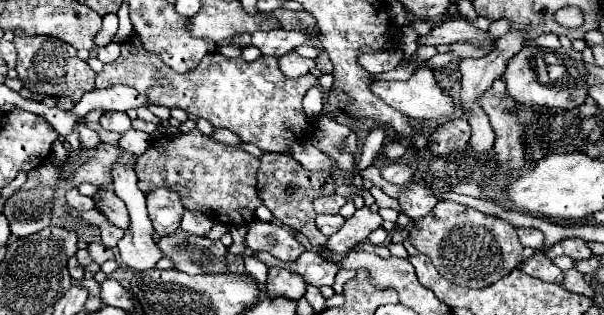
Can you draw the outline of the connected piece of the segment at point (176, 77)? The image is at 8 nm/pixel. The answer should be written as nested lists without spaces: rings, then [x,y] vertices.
[[[135,32],[129,38],[121,40],[119,46],[121,46],[121,56],[115,62],[103,66],[103,70],[97,74],[95,88],[109,88],[115,84],[131,86],[131,88],[139,90],[143,96],[147,96],[153,104],[167,106],[167,108],[181,108],[185,112],[197,114],[197,116],[209,120],[215,128],[227,128],[227,130],[235,132],[237,136],[243,138],[243,142],[255,144],[263,152],[283,154],[289,150],[289,146],[293,146],[297,140],[301,140],[301,136],[305,136],[305,132],[307,132],[309,122],[305,118],[301,100],[303,100],[305,92],[317,84],[317,78],[313,74],[305,74],[301,78],[283,76],[283,72],[277,66],[275,56],[261,56],[255,62],[245,62],[243,58],[225,58],[219,52],[213,52],[213,54],[207,54],[195,70],[191,70],[187,74],[179,74],[179,72],[171,70],[159,56],[155,56],[153,52],[147,52]]]

